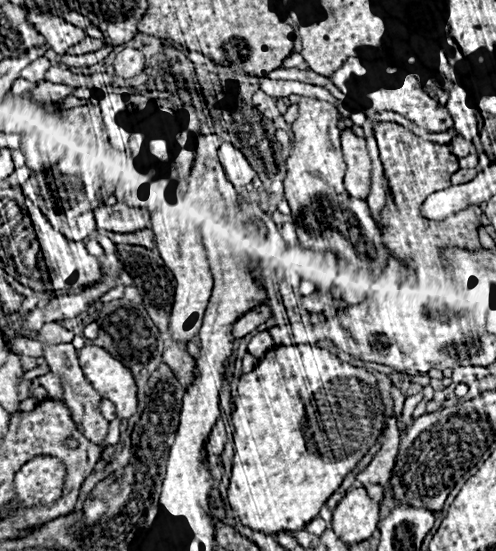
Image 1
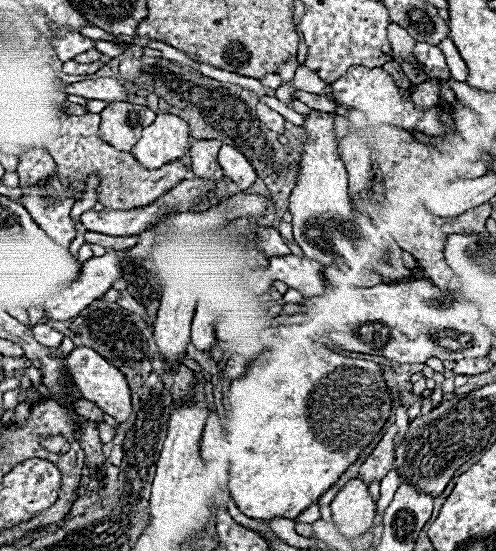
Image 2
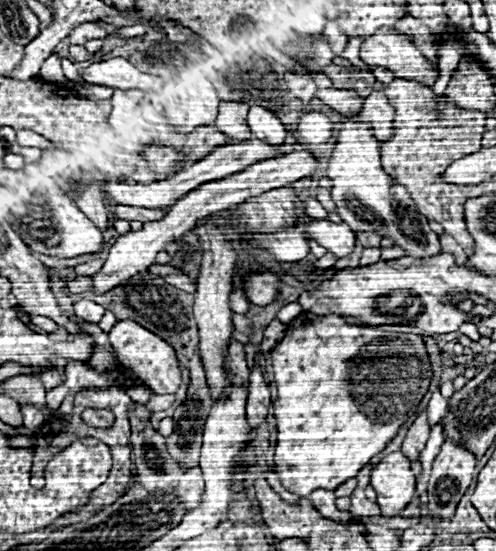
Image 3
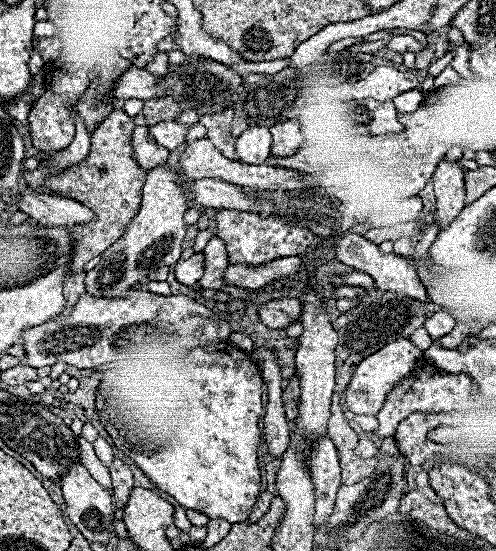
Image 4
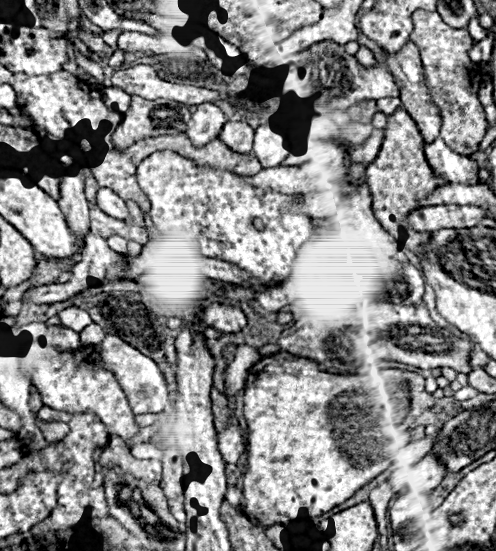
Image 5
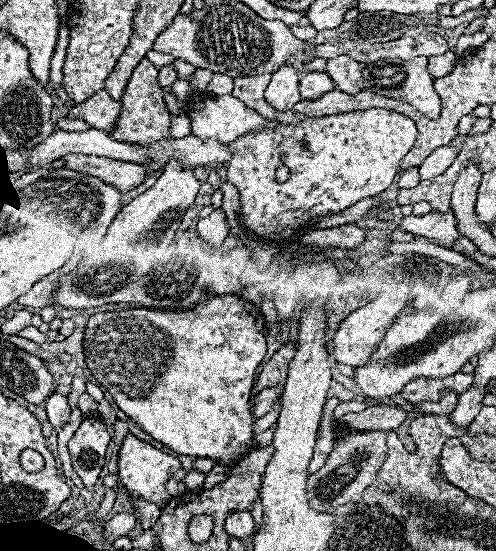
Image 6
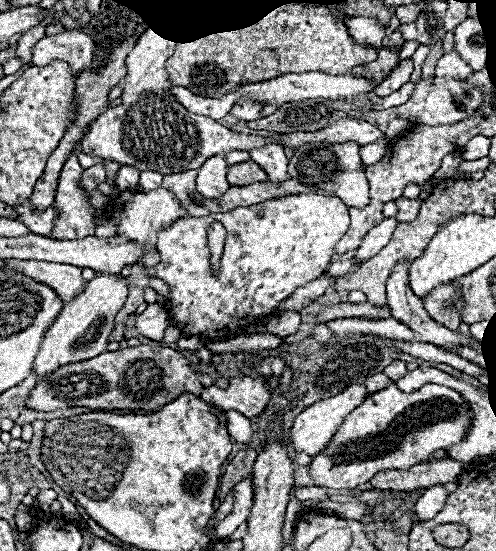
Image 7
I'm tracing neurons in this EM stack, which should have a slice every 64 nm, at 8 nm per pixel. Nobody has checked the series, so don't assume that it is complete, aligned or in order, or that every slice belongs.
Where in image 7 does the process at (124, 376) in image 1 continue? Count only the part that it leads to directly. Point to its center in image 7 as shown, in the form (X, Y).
(312, 429)

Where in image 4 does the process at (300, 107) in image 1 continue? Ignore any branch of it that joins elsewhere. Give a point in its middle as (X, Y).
(153, 239)

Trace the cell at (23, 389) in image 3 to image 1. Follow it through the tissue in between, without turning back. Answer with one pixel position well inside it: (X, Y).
(6, 385)

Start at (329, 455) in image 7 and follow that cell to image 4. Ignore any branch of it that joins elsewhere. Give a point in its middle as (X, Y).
(428, 391)

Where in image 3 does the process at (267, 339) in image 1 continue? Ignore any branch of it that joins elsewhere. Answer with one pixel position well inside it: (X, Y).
(289, 313)

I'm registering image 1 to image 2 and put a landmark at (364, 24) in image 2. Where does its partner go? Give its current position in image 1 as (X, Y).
(362, 16)

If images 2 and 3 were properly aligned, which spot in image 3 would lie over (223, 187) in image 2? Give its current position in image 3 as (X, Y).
(254, 155)

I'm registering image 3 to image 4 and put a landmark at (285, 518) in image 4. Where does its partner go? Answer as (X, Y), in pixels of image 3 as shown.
(256, 492)

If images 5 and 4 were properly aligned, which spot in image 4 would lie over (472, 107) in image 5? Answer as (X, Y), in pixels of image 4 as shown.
(48, 101)

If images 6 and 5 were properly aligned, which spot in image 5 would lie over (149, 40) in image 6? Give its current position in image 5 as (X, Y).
(401, 87)

